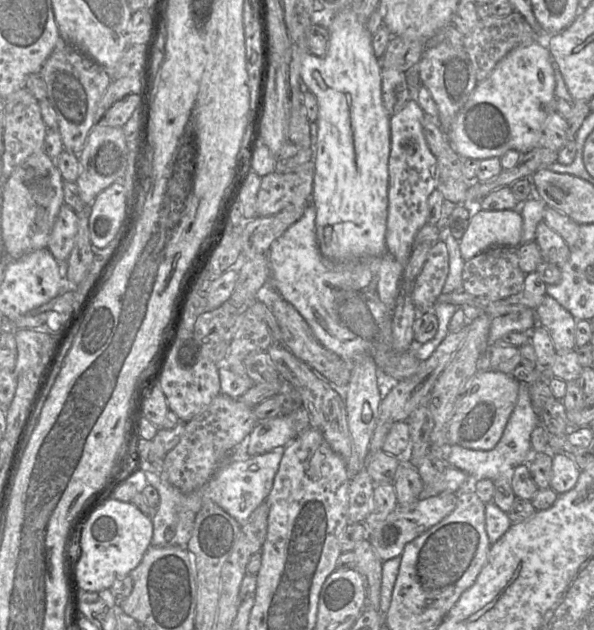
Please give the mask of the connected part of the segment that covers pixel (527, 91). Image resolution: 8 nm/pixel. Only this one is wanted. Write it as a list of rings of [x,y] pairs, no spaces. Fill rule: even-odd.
[[[537,42],[514,48],[497,63],[485,79],[477,83],[467,102],[451,122],[447,138],[453,150],[461,158],[482,160],[500,158],[508,150],[517,150],[524,154],[537,147],[548,117],[556,112],[554,88],[554,69],[548,49]]]

